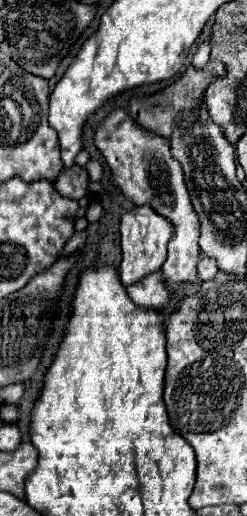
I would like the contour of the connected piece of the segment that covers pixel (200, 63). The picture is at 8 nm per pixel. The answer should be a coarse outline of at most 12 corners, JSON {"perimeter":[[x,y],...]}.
{"perimeter":[[206,39],[198,46],[192,61],[195,68],[202,68],[210,56]]}

